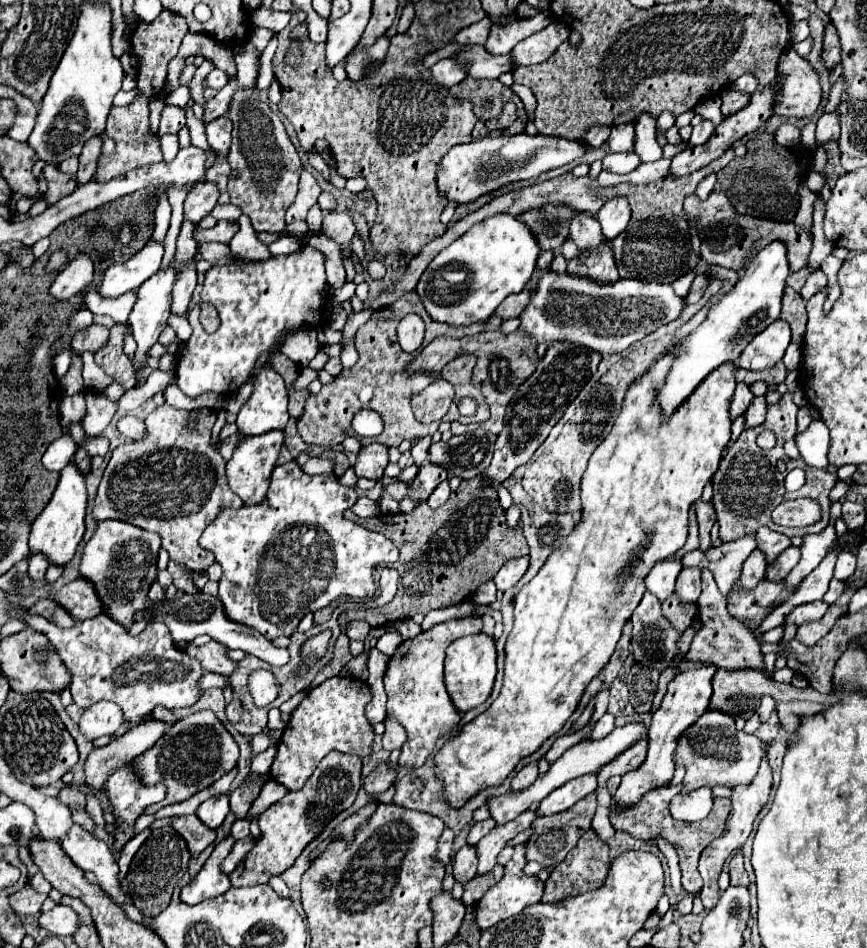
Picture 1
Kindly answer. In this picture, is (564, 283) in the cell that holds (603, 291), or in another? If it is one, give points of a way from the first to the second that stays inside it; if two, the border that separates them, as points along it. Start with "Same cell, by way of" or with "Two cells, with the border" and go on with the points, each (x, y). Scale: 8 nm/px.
Same cell, by way of (584, 286)

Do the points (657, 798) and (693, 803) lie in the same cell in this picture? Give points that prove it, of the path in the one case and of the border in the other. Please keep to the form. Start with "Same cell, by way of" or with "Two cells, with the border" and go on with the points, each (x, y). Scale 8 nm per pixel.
Two cells, with the border (680, 793), (670, 802), (671, 815), (680, 822), (699, 822), (704, 820), (711, 813), (714, 799), (716, 798)

